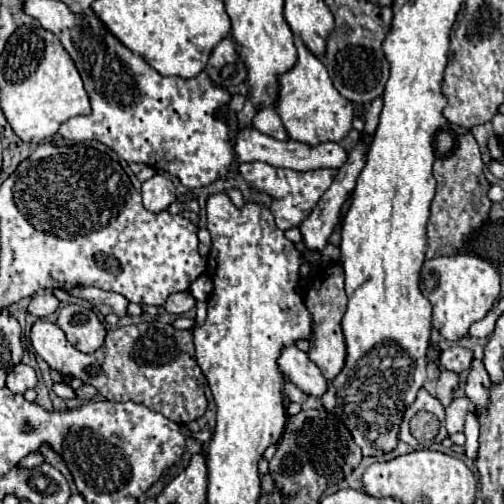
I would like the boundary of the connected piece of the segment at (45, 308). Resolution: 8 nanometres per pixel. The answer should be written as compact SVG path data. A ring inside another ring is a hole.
M45 293L45 295L37 295L31 299L27 313L37 315L39 319L45 319L47 315L51 315L55 309L59 307L59 299L53 293Z

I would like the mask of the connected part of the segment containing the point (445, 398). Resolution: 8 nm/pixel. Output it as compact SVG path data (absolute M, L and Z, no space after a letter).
M439 367L439 377L437 377L437 399L443 403L443 407L447 407L455 395L455 391L459 389L461 379L459 373L449 371L445 367Z

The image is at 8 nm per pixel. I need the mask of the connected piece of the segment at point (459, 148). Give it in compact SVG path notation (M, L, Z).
M471 133L457 137L455 151L449 157L437 157L433 163L433 177L437 191L431 203L431 217L427 225L427 257L457 253L459 245L477 229L489 215L491 201L487 197L489 181L483 175L483 161L477 141Z

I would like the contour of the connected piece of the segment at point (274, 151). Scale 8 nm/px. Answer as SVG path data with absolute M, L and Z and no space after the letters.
M255 127L241 129L235 139L235 153L239 163L249 163L249 161L261 161L269 163L273 167L283 167L283 169L293 169L293 171L315 171L315 169L339 169L345 159L347 151L339 147L339 143L321 143L317 147L309 147L299 141L275 141L273 137L267 137L259 133Z

